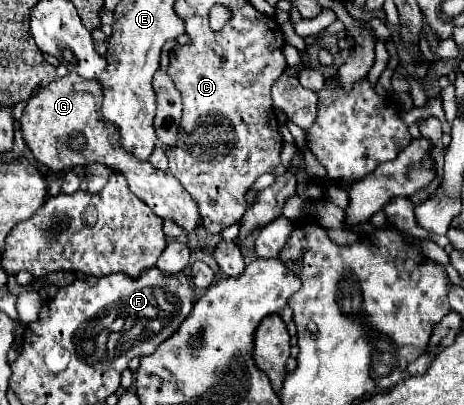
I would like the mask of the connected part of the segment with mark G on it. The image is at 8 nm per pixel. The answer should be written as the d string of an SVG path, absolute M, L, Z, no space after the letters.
M69 72L29 98L21 118L21 130L35 160L51 170L87 166L91 162L101 162L109 168L115 168L125 174L131 192L137 194L159 218L179 224L185 234L193 234L199 226L199 208L195 200L185 192L185 188L181 188L181 184L177 184L177 180L173 180L173 176L123 150L119 128L101 116L101 90L99 80L85 80Z

